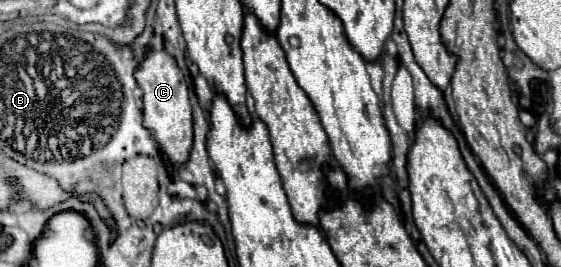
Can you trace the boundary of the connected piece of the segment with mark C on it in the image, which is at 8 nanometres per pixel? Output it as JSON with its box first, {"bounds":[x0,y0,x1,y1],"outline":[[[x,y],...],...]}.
{"bounds":[135,49,193,163],"outline":[[[147,49],[145,59],[135,69],[135,79],[143,89],[143,113],[145,127],[153,131],[153,137],[165,155],[165,159],[173,163],[185,163],[189,157],[191,141],[193,141],[193,117],[187,95],[187,83],[177,67],[175,59],[167,49]]]}

